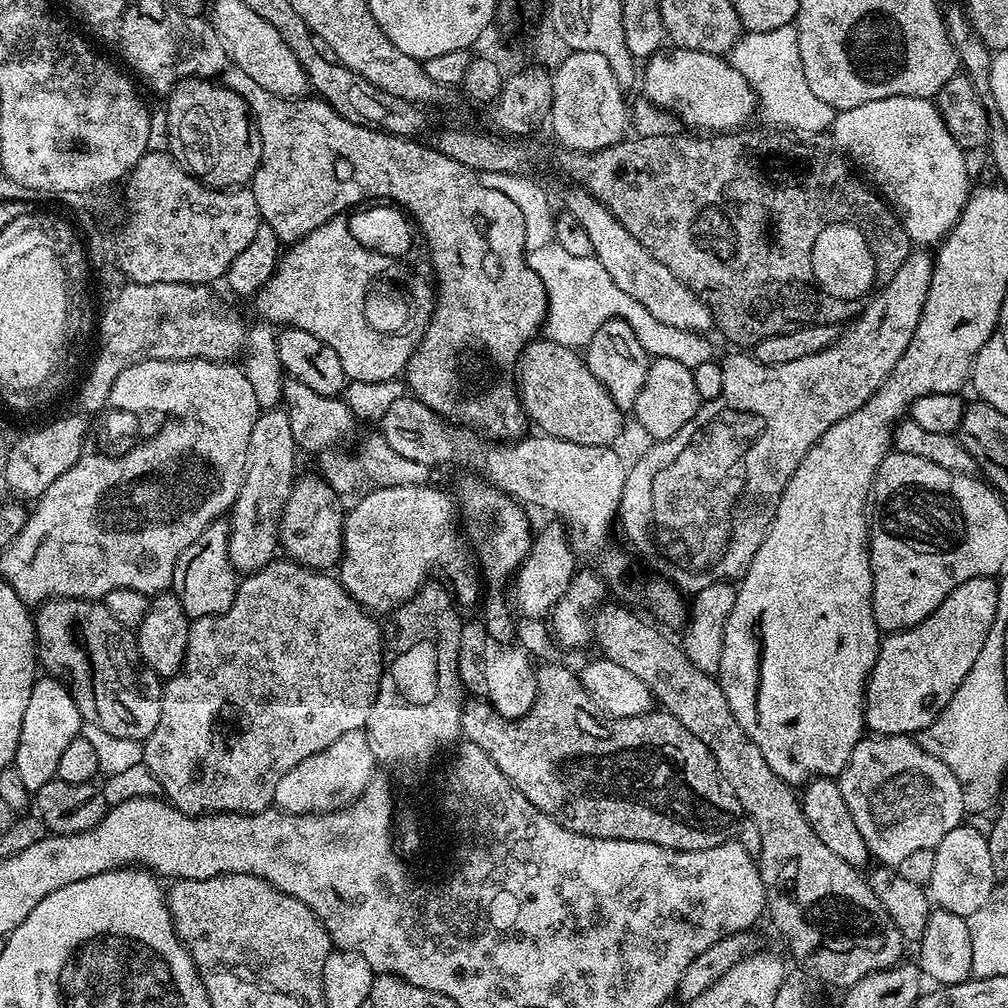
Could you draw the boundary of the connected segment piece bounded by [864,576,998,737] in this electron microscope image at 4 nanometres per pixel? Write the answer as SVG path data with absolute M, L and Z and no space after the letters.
M991 576L970 578L970 582L962 582L962 586L950 590L948 597L938 606L938 610L934 610L932 616L928 616L922 622L918 622L918 626L910 626L901 632L893 632L885 635L881 639L878 658L874 662L872 673L868 676L868 686L864 689L864 722L867 731L875 734L877 737L907 736L909 734L918 734L923 728L931 726L934 718L938 718L938 714L948 705L950 698L954 698L954 690L958 690L958 686L962 686L962 678L966 678L966 674L970 674L970 670L978 658L978 653L980 653L983 644L986 642L986 634L990 634L990 626L994 626L994 614L997 608L998 586L996 585L996 580Z

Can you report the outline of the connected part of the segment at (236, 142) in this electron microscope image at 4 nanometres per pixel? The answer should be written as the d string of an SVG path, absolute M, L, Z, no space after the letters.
M187 78L167 94L168 152L207 188L242 188L258 170L262 138L245 100L225 83L215 82L212 78Z

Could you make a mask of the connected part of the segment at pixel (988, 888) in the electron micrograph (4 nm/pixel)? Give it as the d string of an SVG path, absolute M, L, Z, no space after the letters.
M967 826L956 827L934 849L934 874L930 874L930 882L926 885L930 900L935 907L950 910L950 914L967 917L974 910L982 910L982 906L990 903L988 896L992 892L992 863L988 853L988 837L983 831Z

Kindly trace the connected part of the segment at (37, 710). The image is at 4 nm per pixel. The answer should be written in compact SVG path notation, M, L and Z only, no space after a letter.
M44 674L37 679L26 714L22 714L22 734L18 734L18 750L14 766L29 794L35 794L46 782L56 779L58 758L66 751L66 746L81 735L80 711L74 702L71 691L63 679Z

